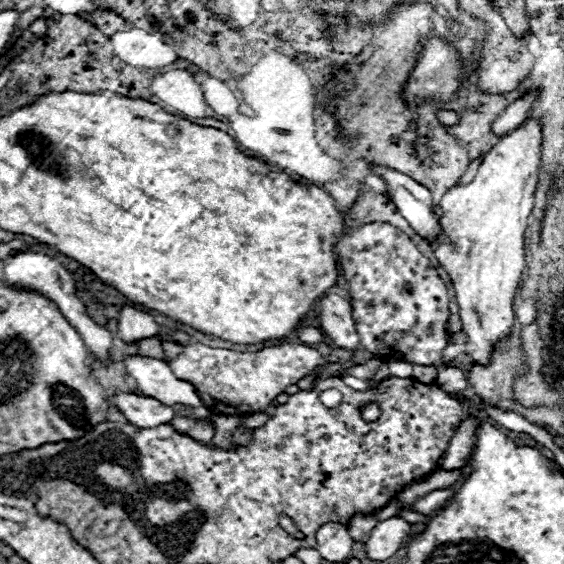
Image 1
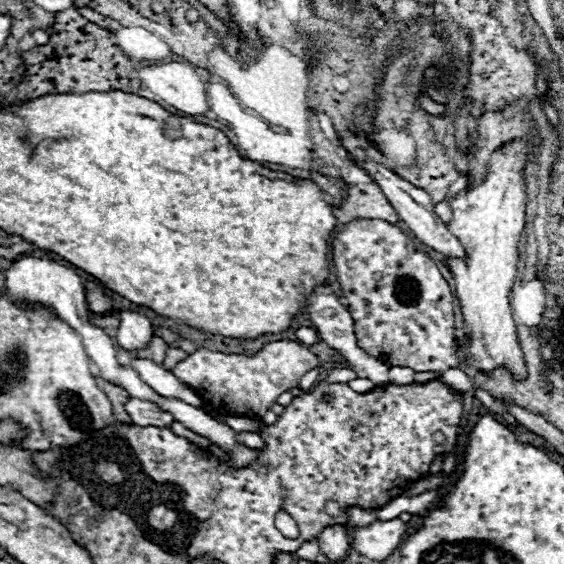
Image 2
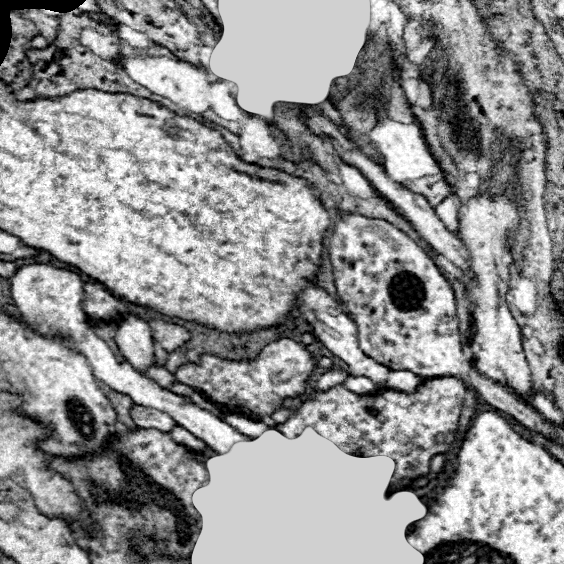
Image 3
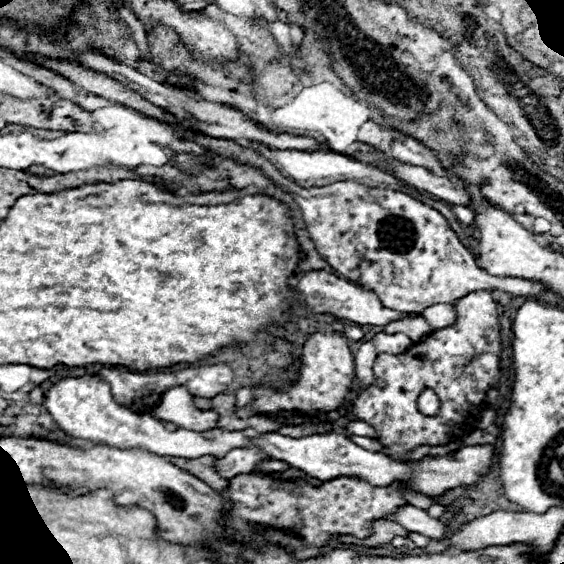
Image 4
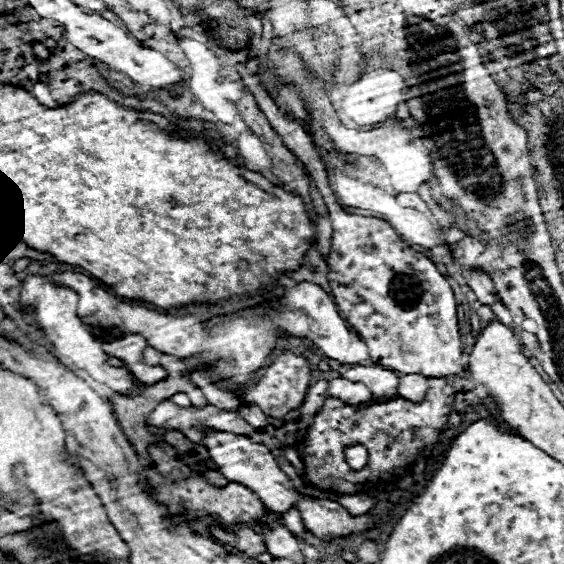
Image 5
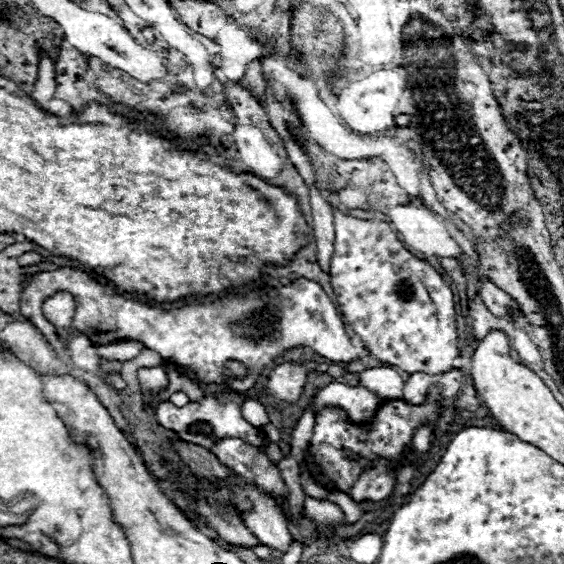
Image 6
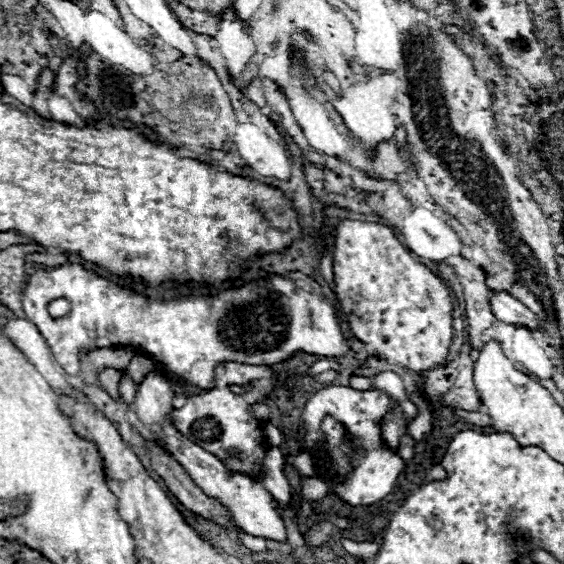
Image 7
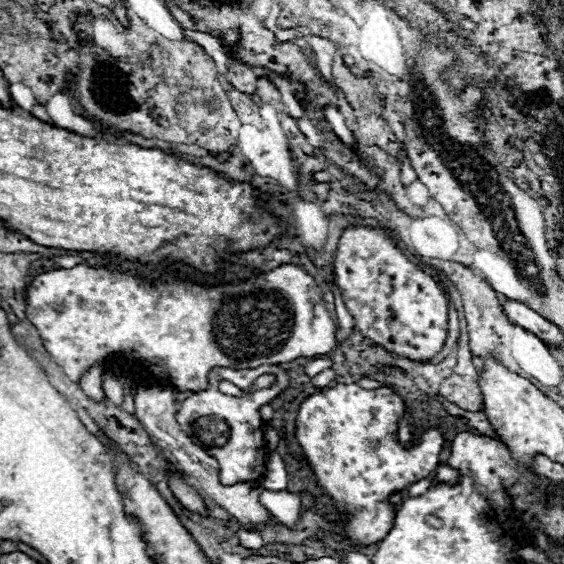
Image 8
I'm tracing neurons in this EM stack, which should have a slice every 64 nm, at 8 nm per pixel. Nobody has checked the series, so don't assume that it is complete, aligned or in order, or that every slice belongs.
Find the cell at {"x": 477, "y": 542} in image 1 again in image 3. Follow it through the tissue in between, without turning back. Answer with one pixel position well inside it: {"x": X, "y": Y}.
{"x": 509, "y": 498}

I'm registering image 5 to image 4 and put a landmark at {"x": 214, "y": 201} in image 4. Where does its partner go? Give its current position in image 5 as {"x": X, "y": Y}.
{"x": 258, "y": 179}

